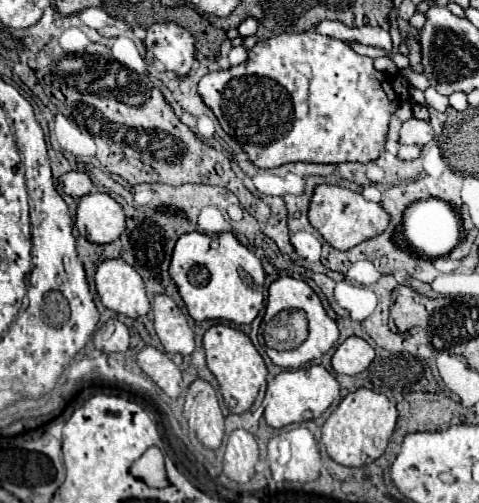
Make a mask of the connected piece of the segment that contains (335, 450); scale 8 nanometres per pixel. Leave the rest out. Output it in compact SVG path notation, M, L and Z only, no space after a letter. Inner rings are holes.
M359 388L351 394L347 394L341 404L331 412L327 422L323 424L323 436L321 444L325 446L331 460L335 460L341 466L363 466L365 462L377 460L393 434L397 422L397 410L395 402L391 402L385 394L377 394L367 388ZM361 454L367 454L367 460L361 460Z

